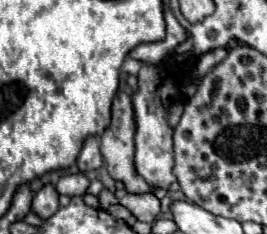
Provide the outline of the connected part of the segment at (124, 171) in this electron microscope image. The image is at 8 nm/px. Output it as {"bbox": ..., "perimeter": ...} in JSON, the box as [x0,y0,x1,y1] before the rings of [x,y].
{"bbox":[100,92,166,198],"perimeter":[[[116,92],[114,100],[112,100],[112,122],[110,126],[104,130],[104,134],[100,136],[100,150],[102,156],[106,160],[106,168],[110,172],[110,176],[114,180],[122,180],[126,190],[130,194],[144,194],[144,192],[152,192],[156,198],[164,198],[166,190],[162,188],[154,188],[150,186],[140,174],[136,174],[136,170],[132,168],[132,152],[134,152],[134,112],[132,112],[132,102],[130,96],[126,92]]]}

